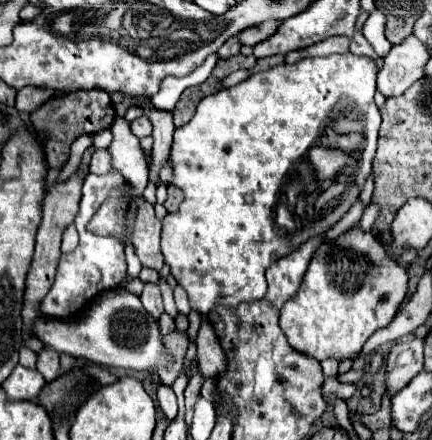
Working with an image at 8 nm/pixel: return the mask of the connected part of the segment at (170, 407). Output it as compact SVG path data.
M160 384L156 391L156 398L165 417L169 420L173 420L178 413L178 404L171 387Z

